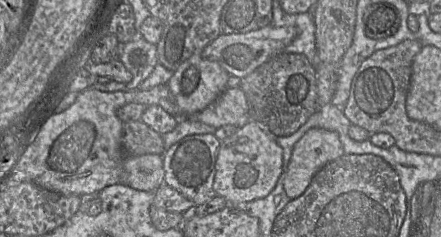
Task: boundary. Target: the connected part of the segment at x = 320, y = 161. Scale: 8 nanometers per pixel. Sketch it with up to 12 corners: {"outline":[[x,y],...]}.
{"outline":[[308,130],[295,144],[284,189],[302,195],[345,154],[338,133]]}

